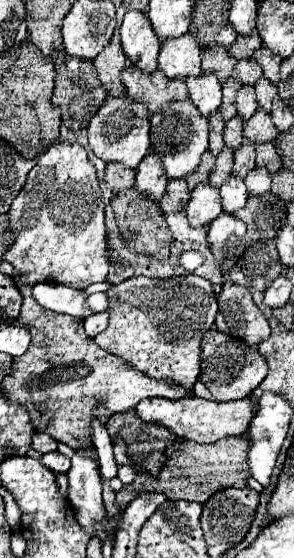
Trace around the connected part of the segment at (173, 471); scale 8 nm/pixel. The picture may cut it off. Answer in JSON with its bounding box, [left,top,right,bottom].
[115,436,249,510]

